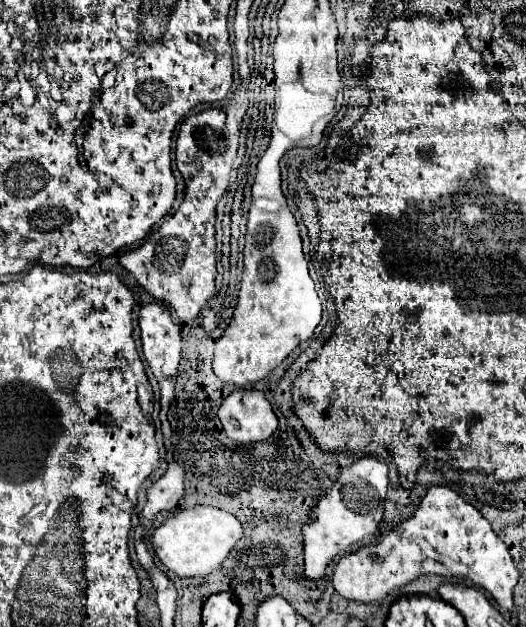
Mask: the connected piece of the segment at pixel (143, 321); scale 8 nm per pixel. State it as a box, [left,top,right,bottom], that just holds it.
[140,303,180,426]

